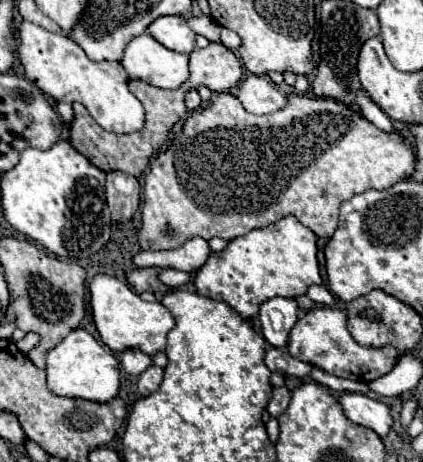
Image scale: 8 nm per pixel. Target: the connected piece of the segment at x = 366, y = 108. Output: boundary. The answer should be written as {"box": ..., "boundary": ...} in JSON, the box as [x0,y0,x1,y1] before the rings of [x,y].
{"box":[357,91,393,133],"boundary":[[[359,91],[357,93],[357,103],[361,107],[361,113],[365,119],[369,119],[377,129],[385,131],[385,133],[393,133],[393,123],[391,119],[365,95],[365,91]]]}

